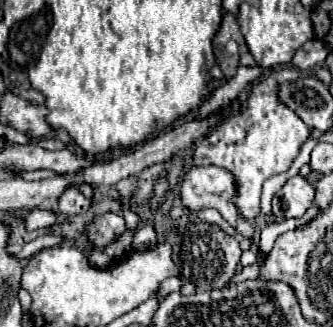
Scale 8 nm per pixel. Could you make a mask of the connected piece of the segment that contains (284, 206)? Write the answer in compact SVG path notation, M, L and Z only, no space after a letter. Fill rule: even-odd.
M299 174L289 178L285 186L273 196L273 214L277 220L301 218L313 204L315 188Z

